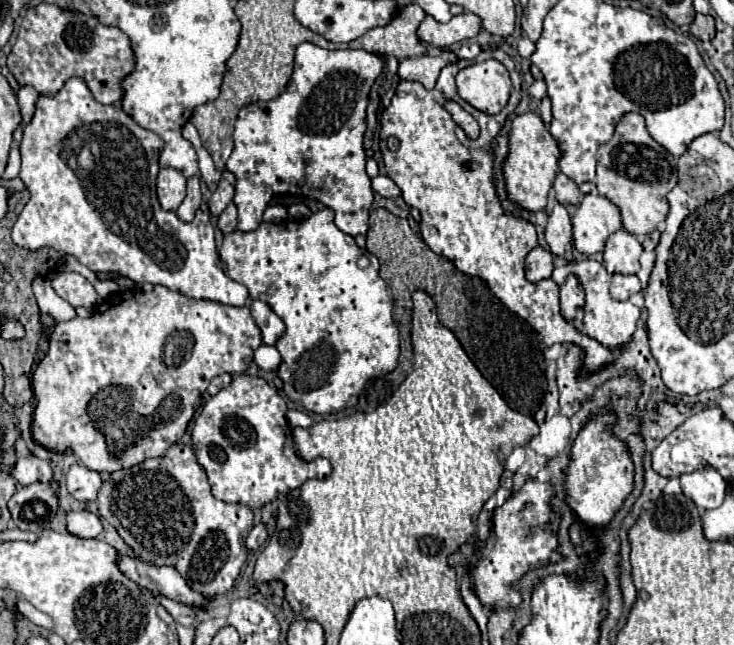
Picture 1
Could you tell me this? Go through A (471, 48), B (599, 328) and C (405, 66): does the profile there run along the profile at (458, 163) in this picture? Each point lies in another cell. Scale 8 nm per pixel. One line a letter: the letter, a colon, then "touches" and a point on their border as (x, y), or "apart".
A: touches (471, 59)
B: touches (597, 340)
C: touches (435, 83)

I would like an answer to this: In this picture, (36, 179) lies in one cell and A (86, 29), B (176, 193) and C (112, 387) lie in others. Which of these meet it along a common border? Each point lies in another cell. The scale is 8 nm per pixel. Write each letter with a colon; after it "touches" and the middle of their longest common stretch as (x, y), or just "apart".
A: touches (87, 88)
B: touches (157, 195)
C: touches (199, 299)

